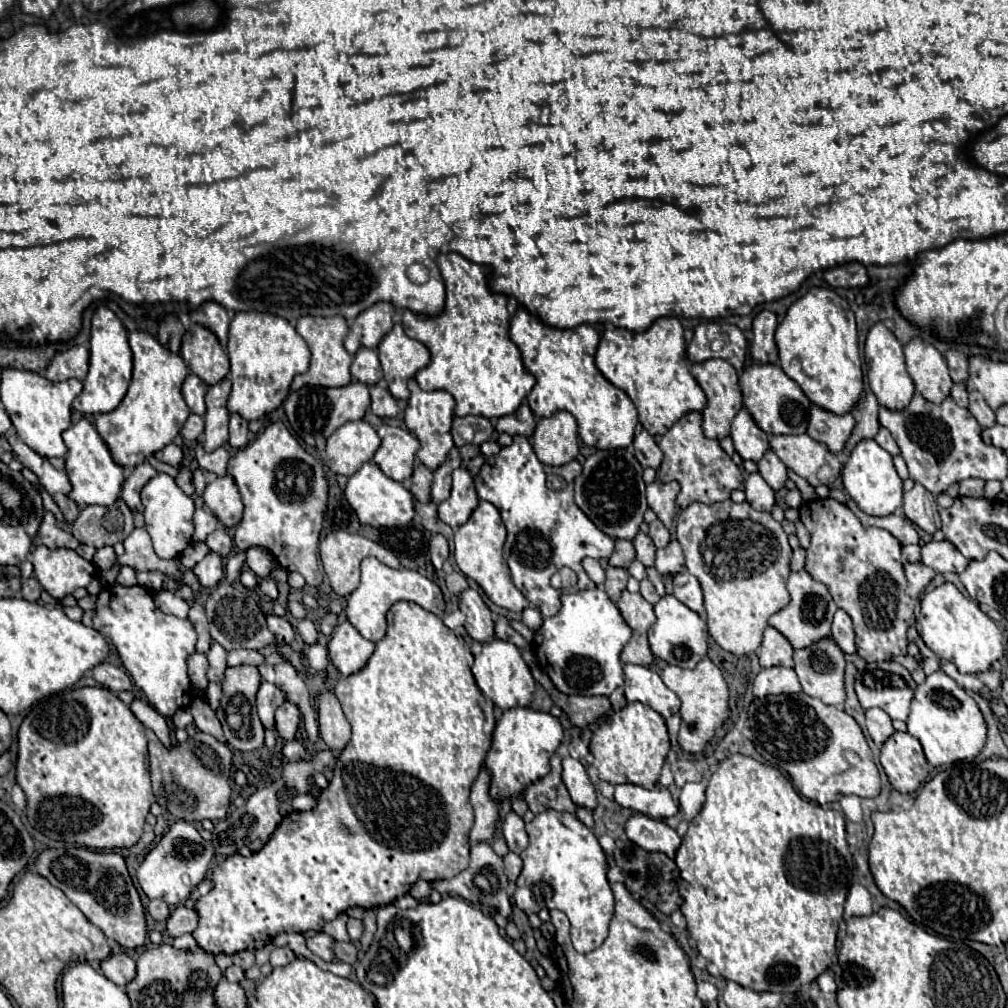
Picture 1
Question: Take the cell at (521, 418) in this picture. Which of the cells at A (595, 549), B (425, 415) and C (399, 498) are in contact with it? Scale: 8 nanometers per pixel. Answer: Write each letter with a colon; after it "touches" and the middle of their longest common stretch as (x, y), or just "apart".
A: touches (522, 436)
B: apart
C: apart

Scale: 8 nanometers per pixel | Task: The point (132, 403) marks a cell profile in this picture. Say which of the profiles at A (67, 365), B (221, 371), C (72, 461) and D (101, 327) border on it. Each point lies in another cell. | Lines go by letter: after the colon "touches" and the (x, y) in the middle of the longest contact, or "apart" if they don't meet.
A: apart
B: touches (184, 362)
C: touches (107, 447)
D: touches (130, 379)

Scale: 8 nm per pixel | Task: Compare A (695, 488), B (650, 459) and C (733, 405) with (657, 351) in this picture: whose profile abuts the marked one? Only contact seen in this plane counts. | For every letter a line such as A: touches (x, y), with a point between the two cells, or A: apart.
A: touches (680, 417)
B: touches (646, 430)
C: touches (699, 385)

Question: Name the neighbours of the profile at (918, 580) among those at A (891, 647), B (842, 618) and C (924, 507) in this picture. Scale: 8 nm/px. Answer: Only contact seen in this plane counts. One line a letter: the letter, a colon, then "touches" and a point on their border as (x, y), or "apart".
A: touches (904, 585)
B: apart
C: apart

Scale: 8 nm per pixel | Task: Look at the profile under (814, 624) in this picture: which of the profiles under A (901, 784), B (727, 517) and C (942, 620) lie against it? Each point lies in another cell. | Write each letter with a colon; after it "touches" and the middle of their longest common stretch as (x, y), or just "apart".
A: apart
B: touches (787, 604)
C: apart

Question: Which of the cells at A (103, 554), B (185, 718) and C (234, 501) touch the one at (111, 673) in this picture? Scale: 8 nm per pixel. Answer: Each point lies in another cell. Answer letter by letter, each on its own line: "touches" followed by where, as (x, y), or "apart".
A: apart
B: apart
C: apart

